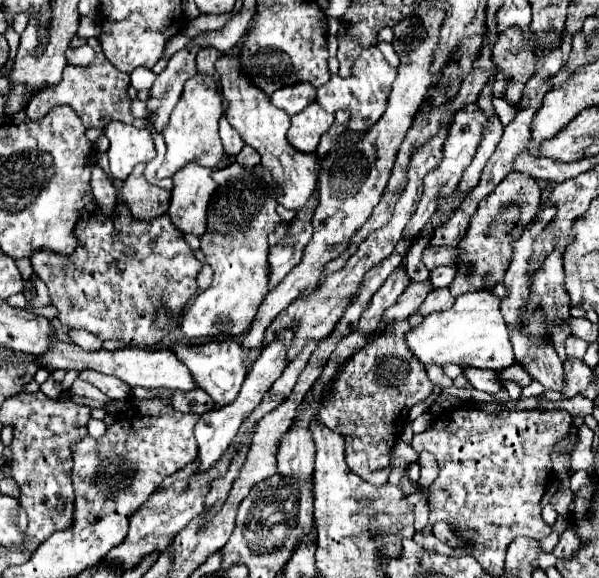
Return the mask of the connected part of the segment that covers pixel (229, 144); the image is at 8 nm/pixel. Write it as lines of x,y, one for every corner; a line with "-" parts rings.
226,116
220,118
220,138
222,138
222,144
224,144
224,152
226,152
228,156
236,156
236,154
242,150
242,146
244,146
242,138
240,138
240,136
236,134
236,130
230,126
230,122
228,122

